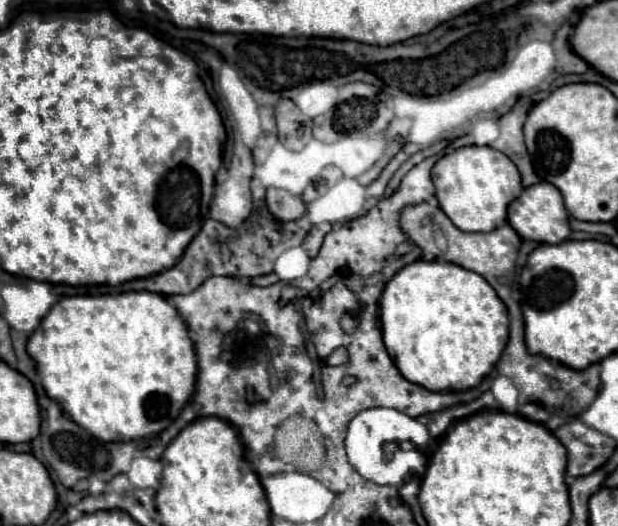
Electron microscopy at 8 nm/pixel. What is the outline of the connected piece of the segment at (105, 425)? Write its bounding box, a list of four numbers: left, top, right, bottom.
[27,290,197,442]

